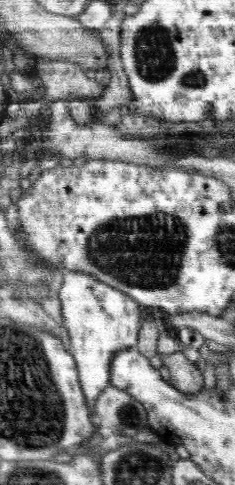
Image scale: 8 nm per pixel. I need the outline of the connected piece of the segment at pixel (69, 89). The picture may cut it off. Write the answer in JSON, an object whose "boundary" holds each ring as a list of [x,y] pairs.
{"boundary":[[[36,57],[33,66],[43,82],[44,93],[41,101],[45,105],[68,99],[72,93],[82,99],[94,99],[103,93],[104,87],[95,79],[87,78],[85,69],[75,62]]]}

